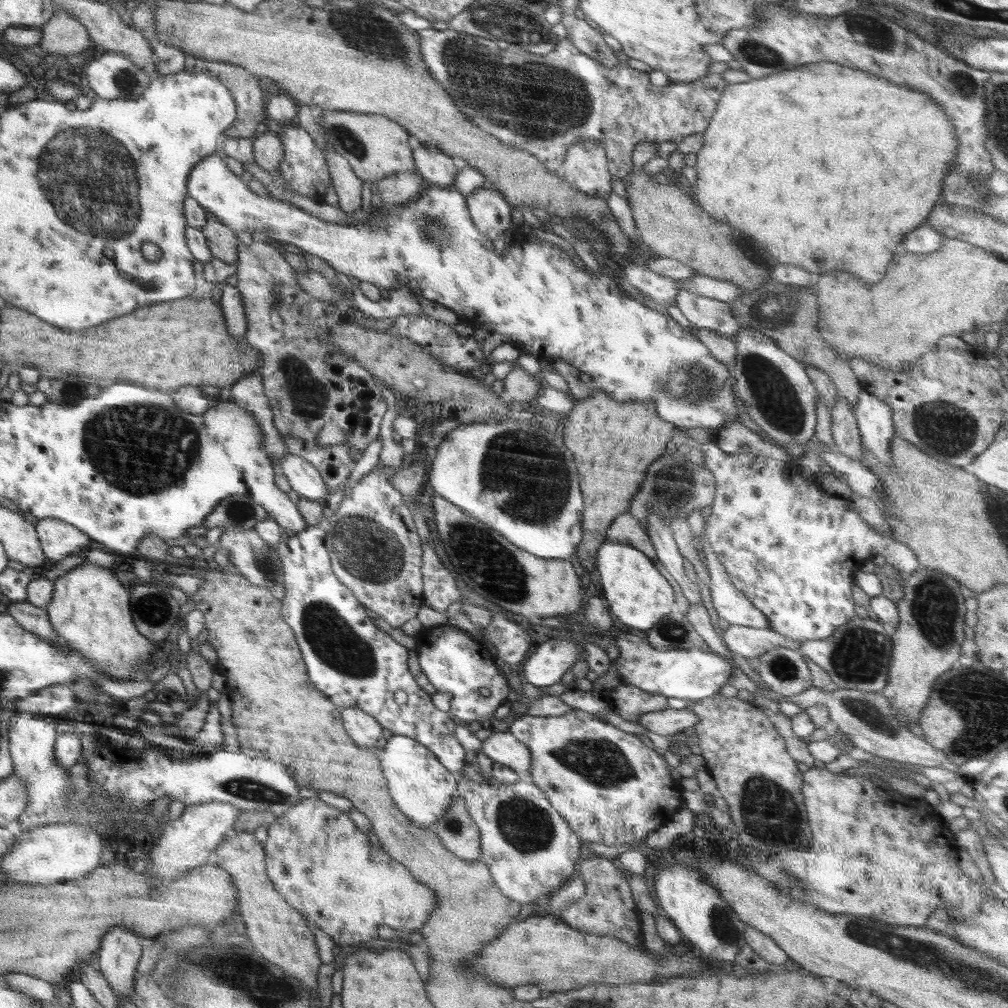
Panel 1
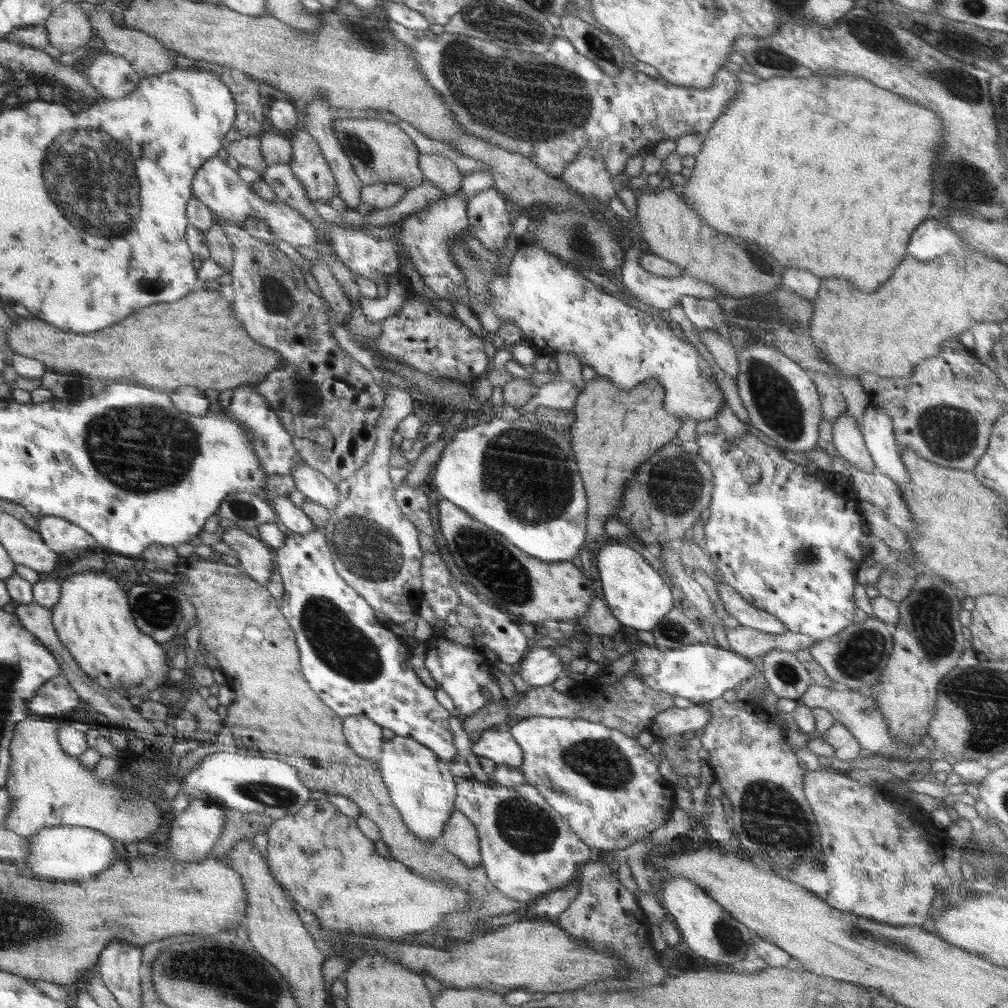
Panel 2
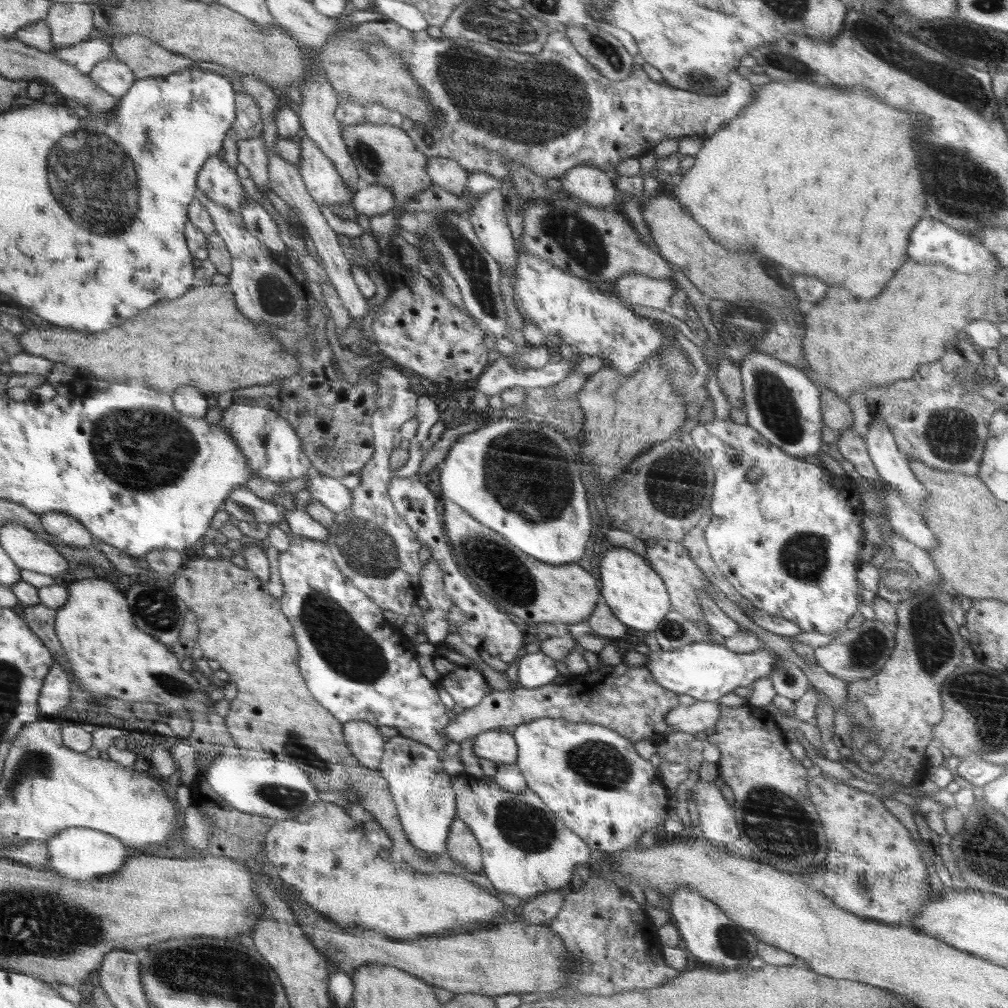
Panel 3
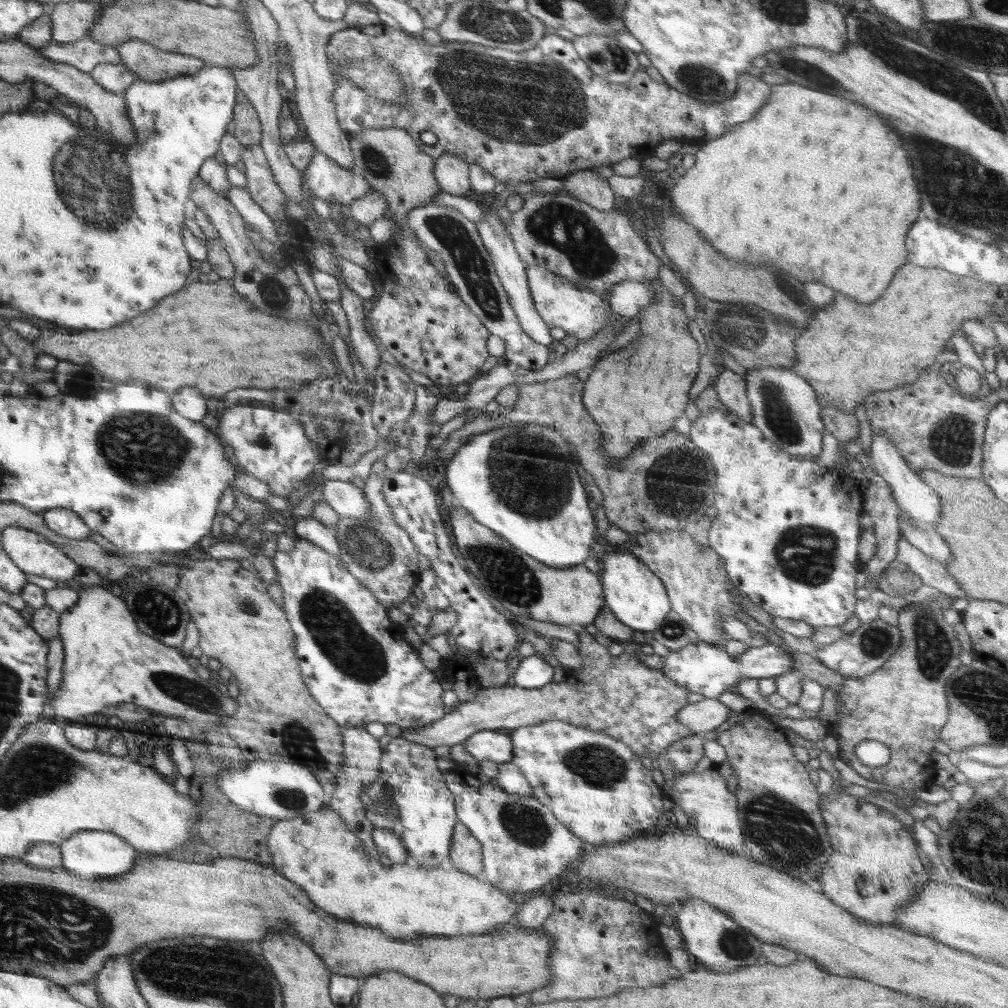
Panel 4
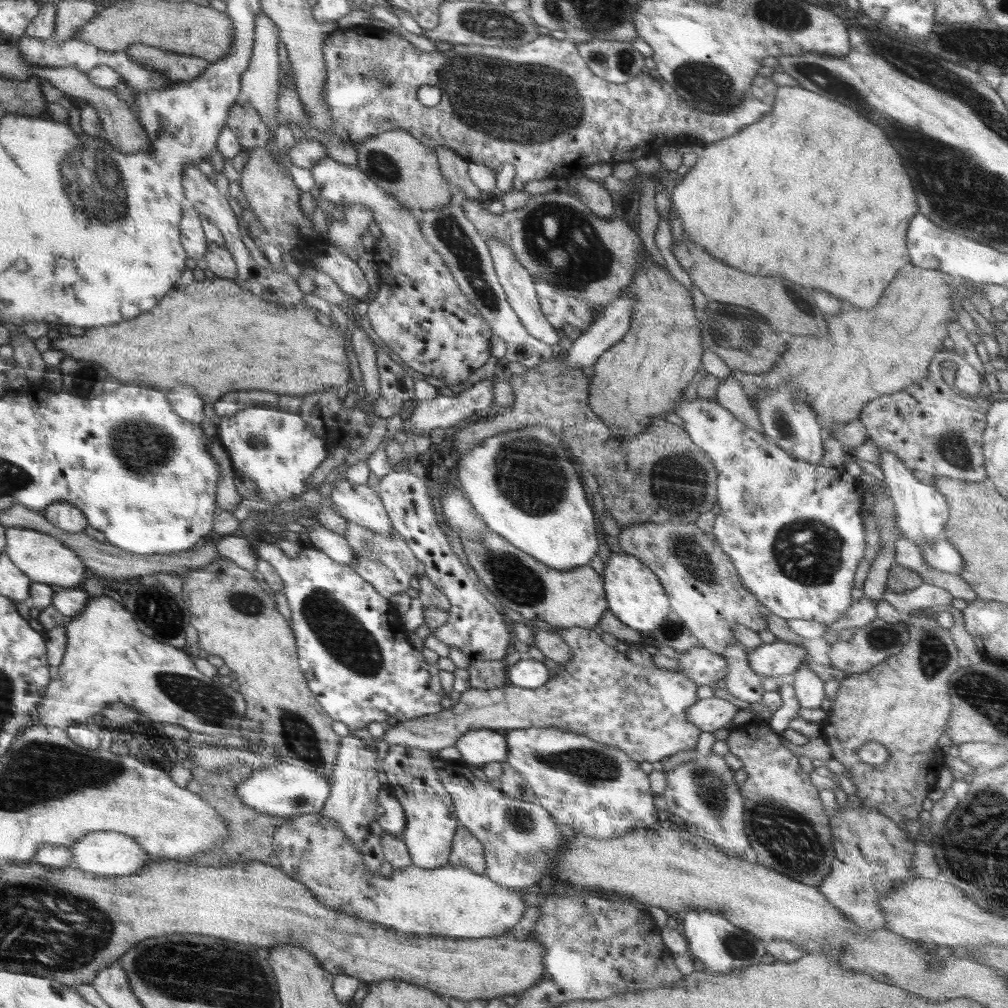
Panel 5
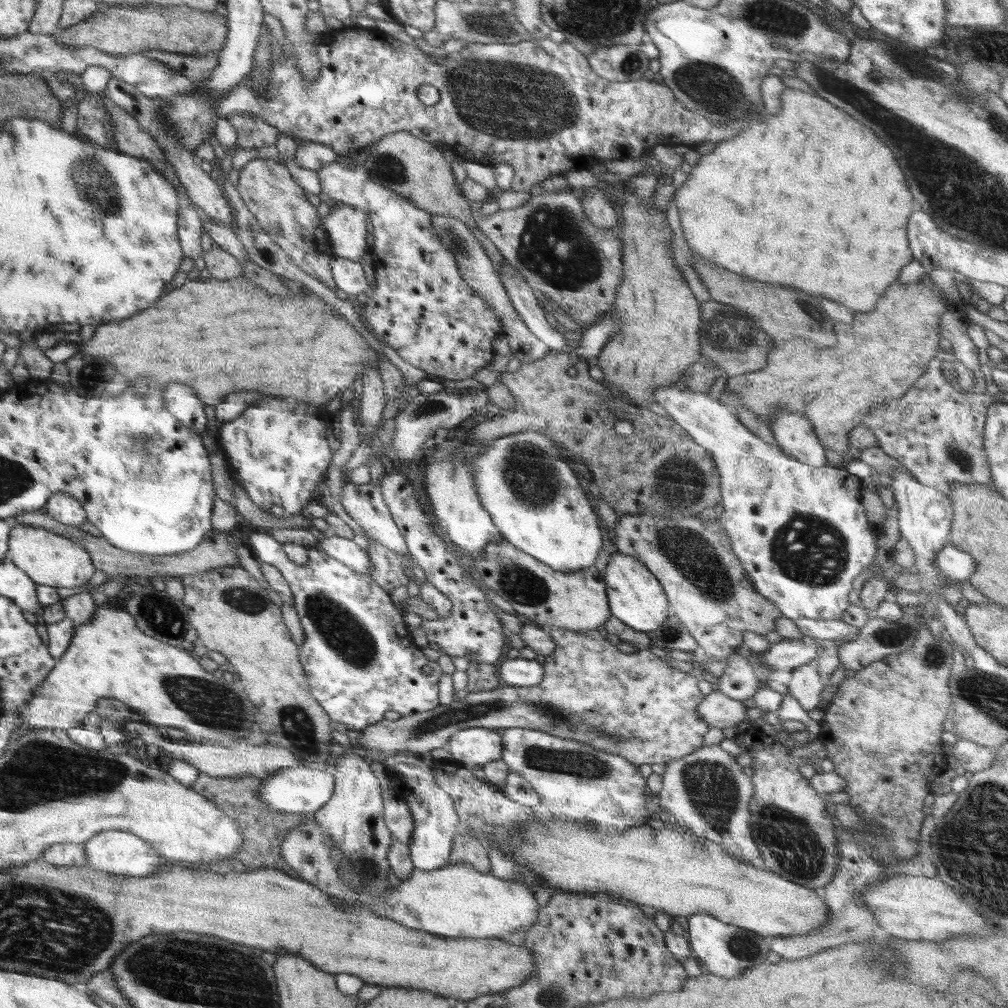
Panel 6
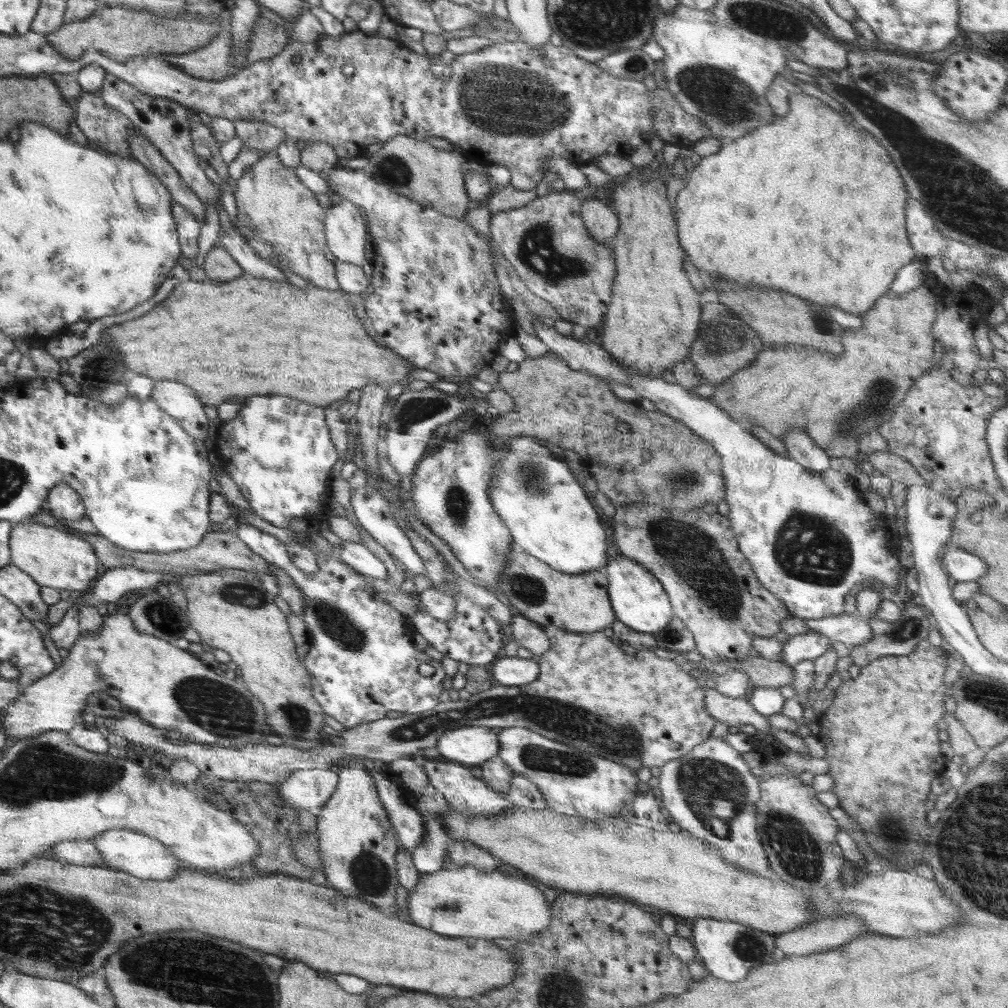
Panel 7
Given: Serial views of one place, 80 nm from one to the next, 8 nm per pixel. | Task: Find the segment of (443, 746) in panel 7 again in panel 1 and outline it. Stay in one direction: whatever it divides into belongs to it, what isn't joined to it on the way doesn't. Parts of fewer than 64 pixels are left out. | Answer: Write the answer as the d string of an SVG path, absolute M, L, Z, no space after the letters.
M494 726L494 733L482 741L482 751L488 758L509 766L517 772L520 780L530 780L531 754L506 728Z

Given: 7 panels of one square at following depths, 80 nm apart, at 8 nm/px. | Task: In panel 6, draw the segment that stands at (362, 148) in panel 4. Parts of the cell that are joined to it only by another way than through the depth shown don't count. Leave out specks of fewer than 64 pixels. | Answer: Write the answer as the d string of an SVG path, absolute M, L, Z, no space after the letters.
M404 131L387 134L367 147L366 160L362 165L374 182L389 188L392 192L410 201L414 207L426 210L430 214L459 218L480 241L484 251L494 264L496 274L500 275L499 268L506 263L505 259L498 248L492 244L492 240L480 232L476 226L474 218L471 217L475 209L474 204L463 194L458 193L458 184L452 174L450 164L454 160L459 163L463 162L463 158L456 154L451 158L446 158L443 152L440 152L440 149L432 143L426 143Z

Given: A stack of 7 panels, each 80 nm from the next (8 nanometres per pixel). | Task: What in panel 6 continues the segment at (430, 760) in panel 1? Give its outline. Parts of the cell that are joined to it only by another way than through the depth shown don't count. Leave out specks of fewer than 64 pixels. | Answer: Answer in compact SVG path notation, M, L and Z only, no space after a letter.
M407 750L396 751L391 757L385 759L385 768L395 792L404 799L408 805L413 818L413 831L409 842L409 853L411 861L416 869L433 871L448 864L449 854L455 835L465 831L459 816L456 814L455 806L451 796L436 784L432 772L432 766L424 763L422 757Z

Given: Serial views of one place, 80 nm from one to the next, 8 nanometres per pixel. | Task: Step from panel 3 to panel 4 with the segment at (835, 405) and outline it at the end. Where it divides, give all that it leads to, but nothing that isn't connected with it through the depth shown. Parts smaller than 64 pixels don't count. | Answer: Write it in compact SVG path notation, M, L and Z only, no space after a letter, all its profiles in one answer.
M822 407L820 418L825 426L825 431L831 434L840 444L858 441L860 436L860 422L853 414L844 414L834 407Z

